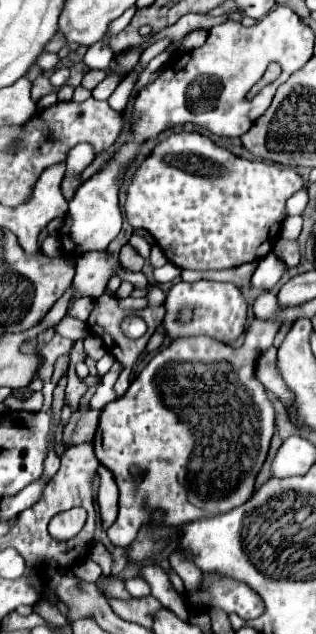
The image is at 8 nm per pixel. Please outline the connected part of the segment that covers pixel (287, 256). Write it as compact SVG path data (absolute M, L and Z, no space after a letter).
M279 239L275 243L275 251L279 251L283 255L287 267L297 267L299 265L299 243L297 241Z

